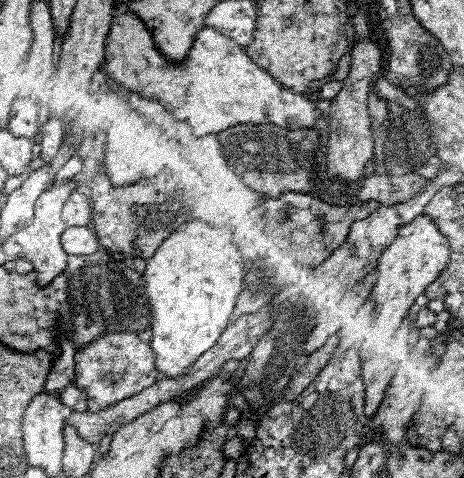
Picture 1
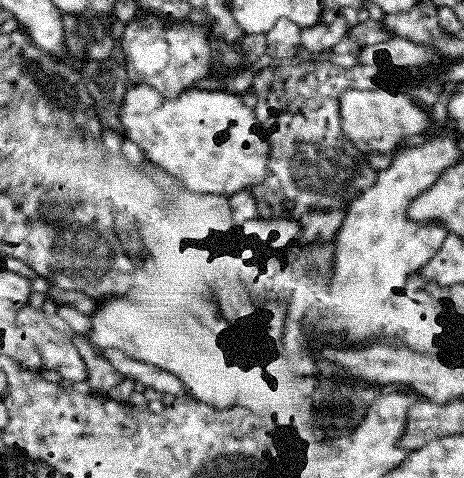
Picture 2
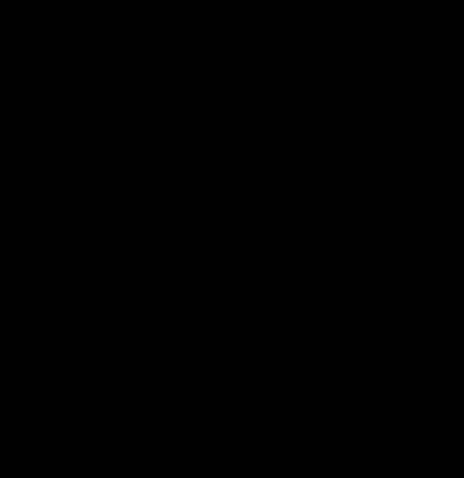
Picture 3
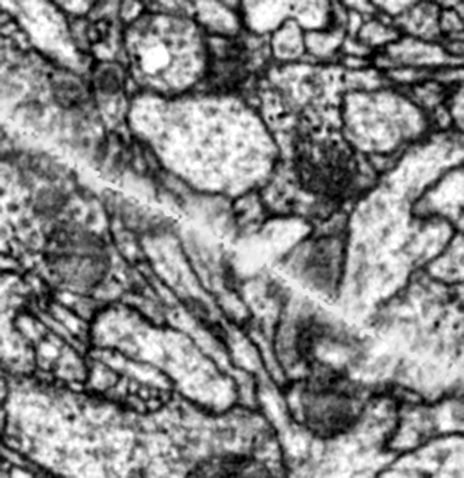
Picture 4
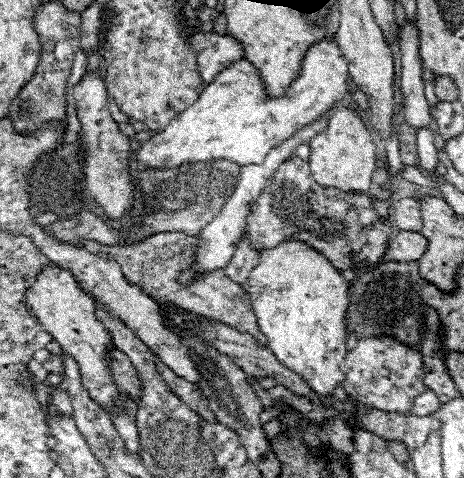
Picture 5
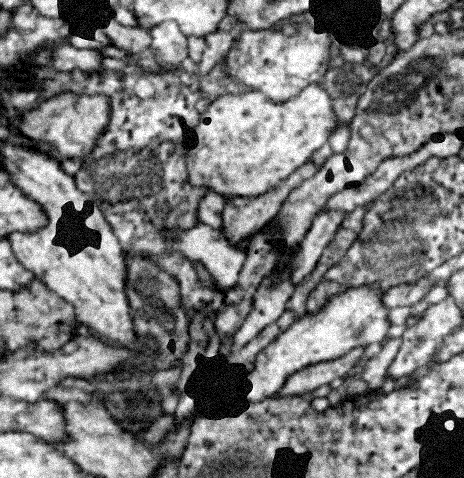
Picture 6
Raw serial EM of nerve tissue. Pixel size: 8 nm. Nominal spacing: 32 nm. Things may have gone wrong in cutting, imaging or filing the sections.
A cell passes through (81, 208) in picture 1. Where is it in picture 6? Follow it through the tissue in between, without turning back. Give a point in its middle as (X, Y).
(133, 41)

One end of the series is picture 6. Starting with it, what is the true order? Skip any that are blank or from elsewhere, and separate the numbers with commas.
6, 2, 4, 5, 1

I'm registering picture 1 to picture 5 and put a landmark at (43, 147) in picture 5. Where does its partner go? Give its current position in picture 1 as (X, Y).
(415, 99)

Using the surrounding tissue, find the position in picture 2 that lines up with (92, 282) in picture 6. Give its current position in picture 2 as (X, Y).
(359, 281)

